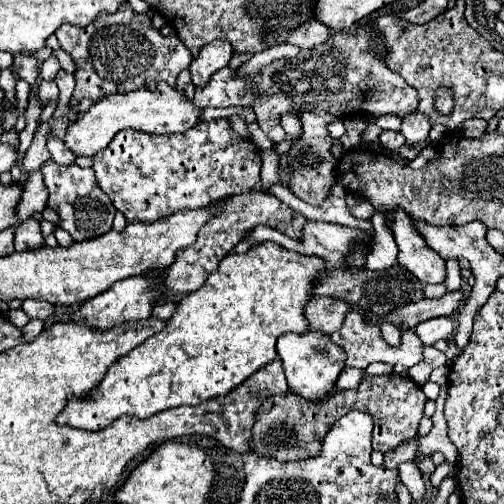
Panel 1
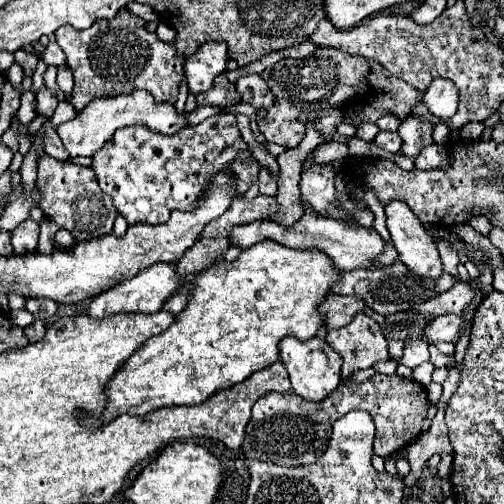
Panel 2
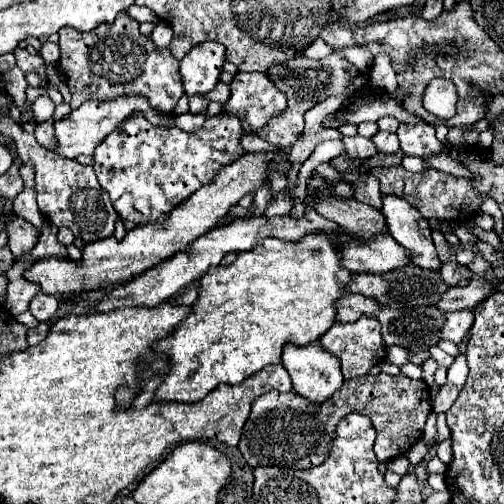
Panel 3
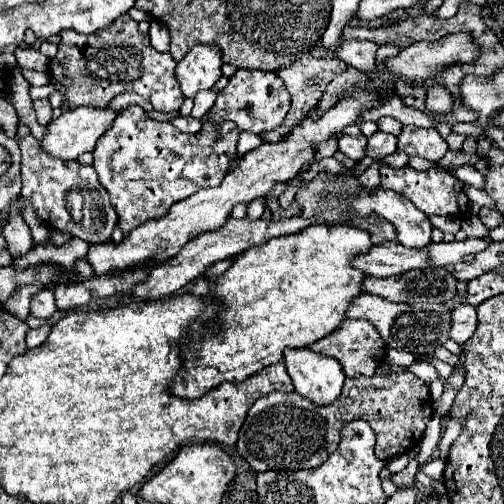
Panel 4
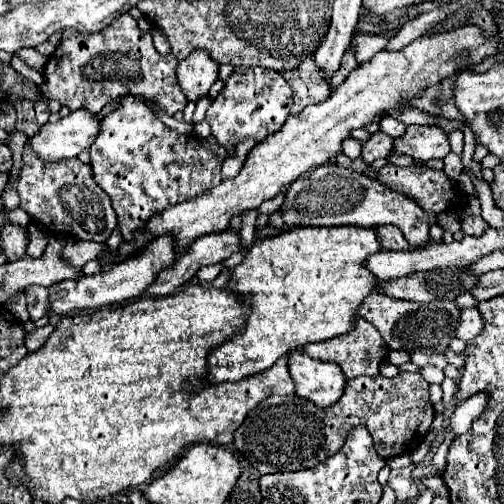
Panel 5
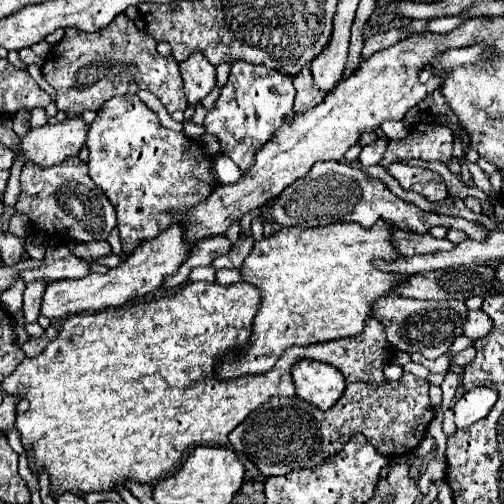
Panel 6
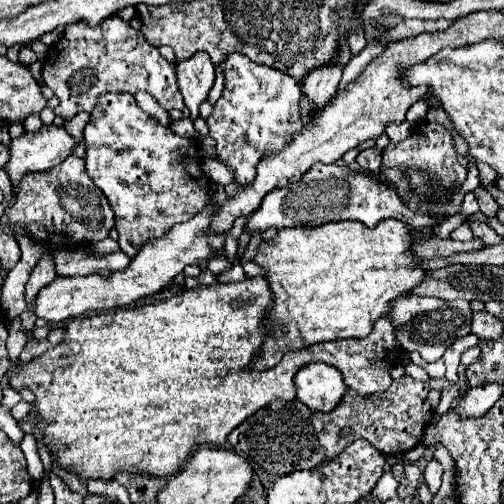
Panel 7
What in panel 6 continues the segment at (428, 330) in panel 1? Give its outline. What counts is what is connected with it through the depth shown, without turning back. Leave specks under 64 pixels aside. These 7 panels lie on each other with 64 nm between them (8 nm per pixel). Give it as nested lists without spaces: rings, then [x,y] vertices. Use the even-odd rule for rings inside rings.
[[[468,310],[468,320],[464,322],[464,336],[470,340],[484,338],[492,330],[492,320],[482,310]]]

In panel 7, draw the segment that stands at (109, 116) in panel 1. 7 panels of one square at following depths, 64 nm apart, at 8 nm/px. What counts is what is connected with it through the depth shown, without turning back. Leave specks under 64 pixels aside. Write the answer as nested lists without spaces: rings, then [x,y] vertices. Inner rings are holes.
[[[42,126],[40,132],[24,132],[10,144],[10,162],[6,172],[14,186],[20,184],[22,176],[28,172],[44,172],[66,160],[74,148],[76,140],[68,134],[64,126]]]

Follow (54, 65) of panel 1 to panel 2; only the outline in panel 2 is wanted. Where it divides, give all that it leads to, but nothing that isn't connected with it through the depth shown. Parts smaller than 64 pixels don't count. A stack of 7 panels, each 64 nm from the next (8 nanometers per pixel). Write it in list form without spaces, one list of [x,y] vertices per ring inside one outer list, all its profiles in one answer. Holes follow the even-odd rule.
[[[48,66],[46,68],[46,72],[44,72],[44,84],[58,94],[58,100],[64,98],[64,94],[58,90],[58,84],[56,84],[56,66]]]

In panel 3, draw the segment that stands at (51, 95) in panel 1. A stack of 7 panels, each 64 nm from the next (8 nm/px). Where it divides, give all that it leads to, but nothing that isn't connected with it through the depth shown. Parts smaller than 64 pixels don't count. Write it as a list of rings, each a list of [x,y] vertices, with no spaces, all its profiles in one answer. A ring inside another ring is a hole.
[[[44,94],[44,96],[38,96],[36,98],[36,102],[32,104],[32,110],[34,110],[34,118],[38,120],[38,122],[44,122],[44,120],[48,120],[48,118],[52,118],[52,114],[54,114],[54,102]]]

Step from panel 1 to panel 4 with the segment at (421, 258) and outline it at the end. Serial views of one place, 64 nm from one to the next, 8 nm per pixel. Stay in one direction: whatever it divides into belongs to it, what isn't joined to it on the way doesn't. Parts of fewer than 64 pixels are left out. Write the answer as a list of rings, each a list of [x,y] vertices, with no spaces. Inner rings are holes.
[[[320,174],[320,176],[316,176],[314,180],[310,180],[310,182],[306,182],[302,186],[302,190],[296,194],[296,202],[302,206],[302,218],[318,216],[326,224],[338,224],[342,214],[348,214],[352,210],[362,218],[366,218],[366,216],[370,216],[374,212],[374,214],[386,218],[396,228],[396,240],[402,246],[421,249],[432,242],[431,232],[433,226],[429,217],[418,210],[408,198],[404,198],[402,194],[396,194],[392,190],[382,190],[382,188],[368,190],[368,188],[360,186],[358,178],[354,178],[354,176]]]

